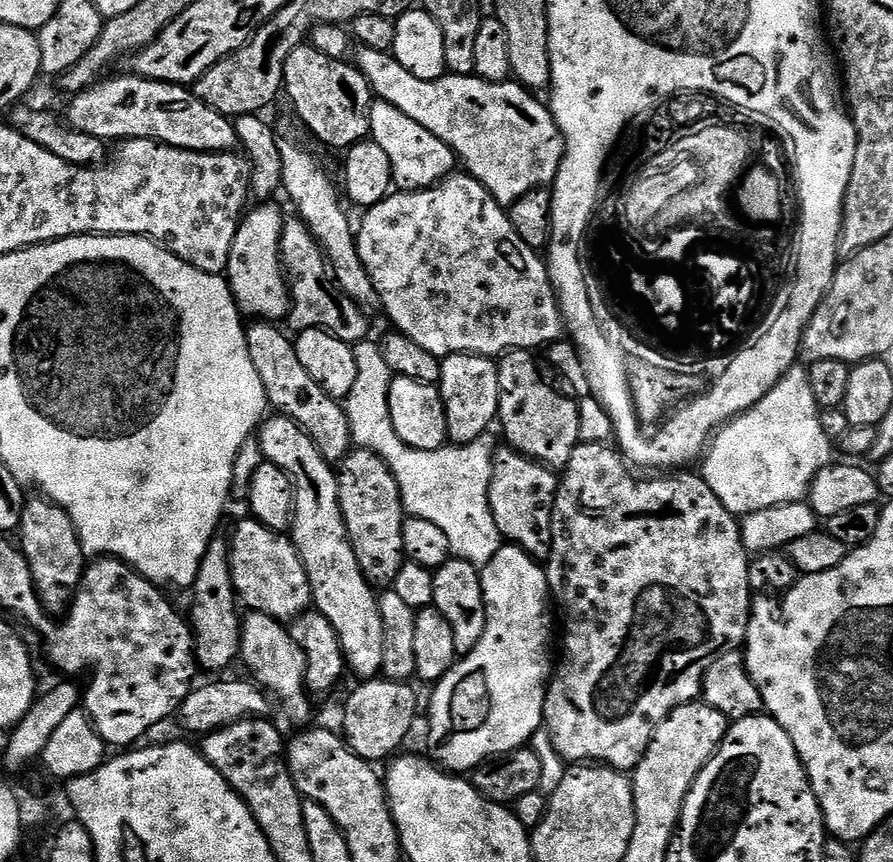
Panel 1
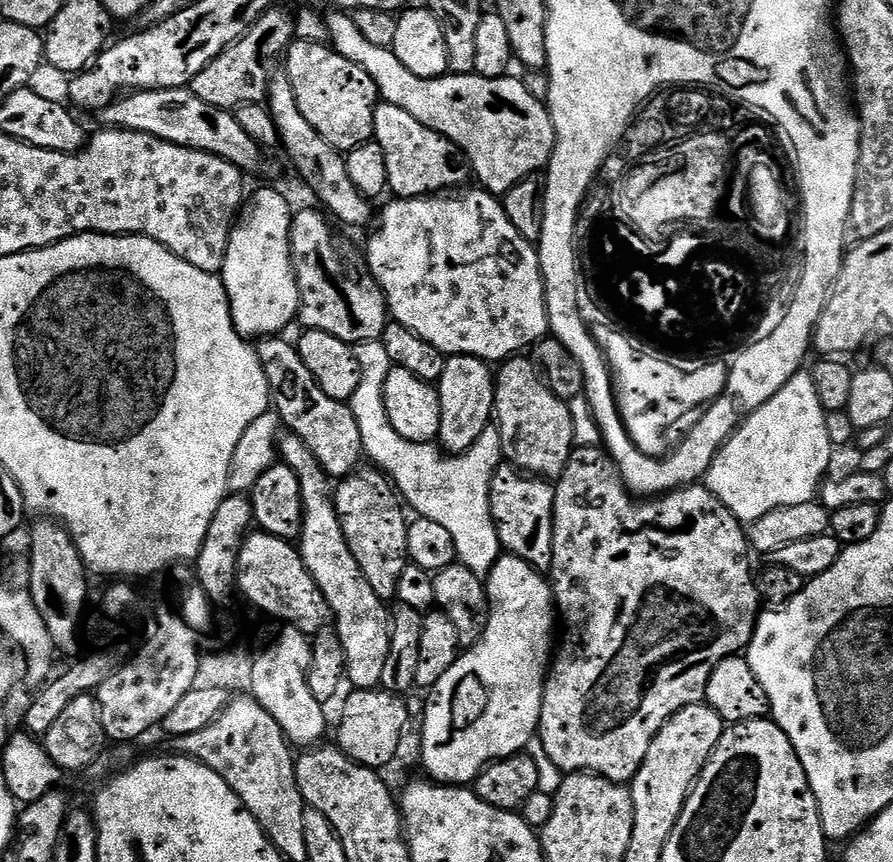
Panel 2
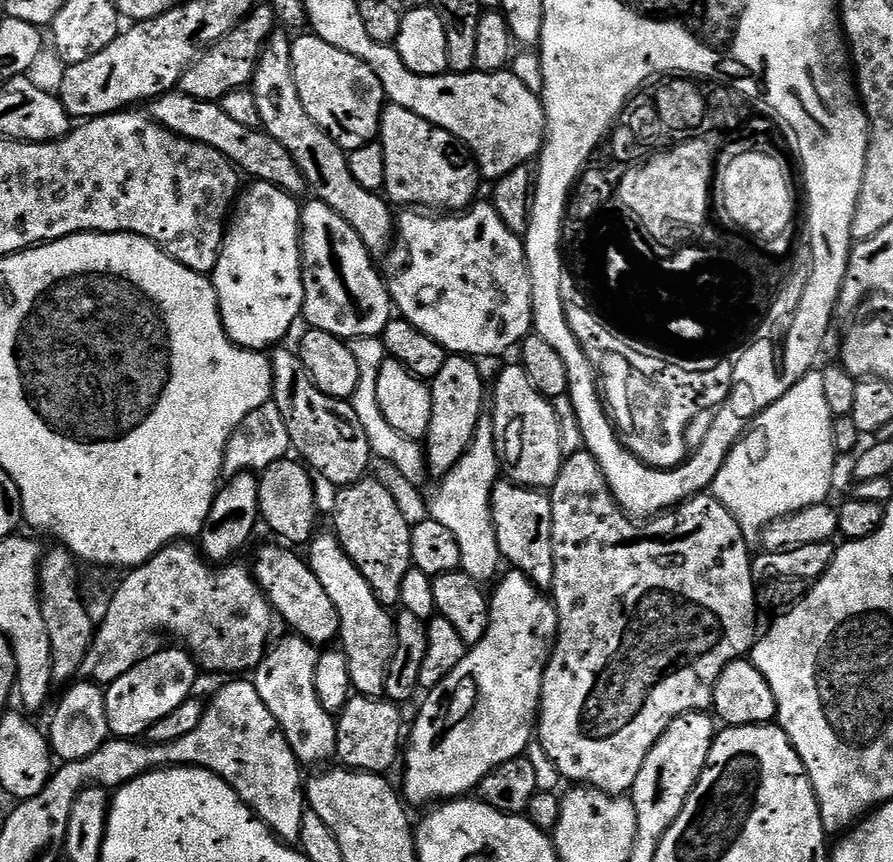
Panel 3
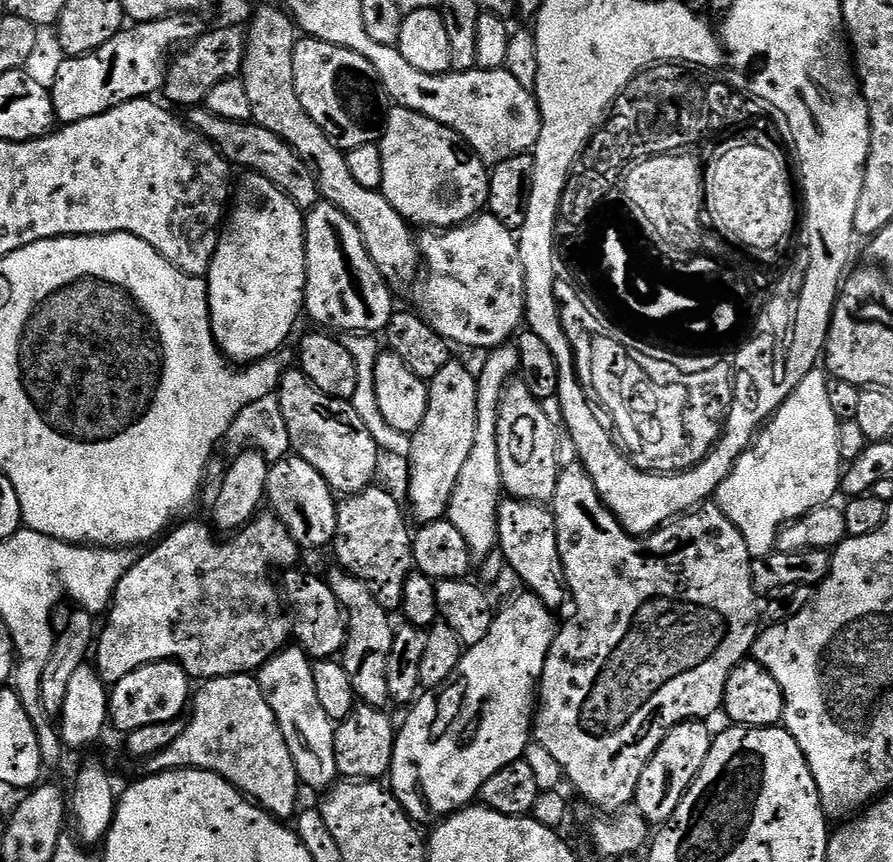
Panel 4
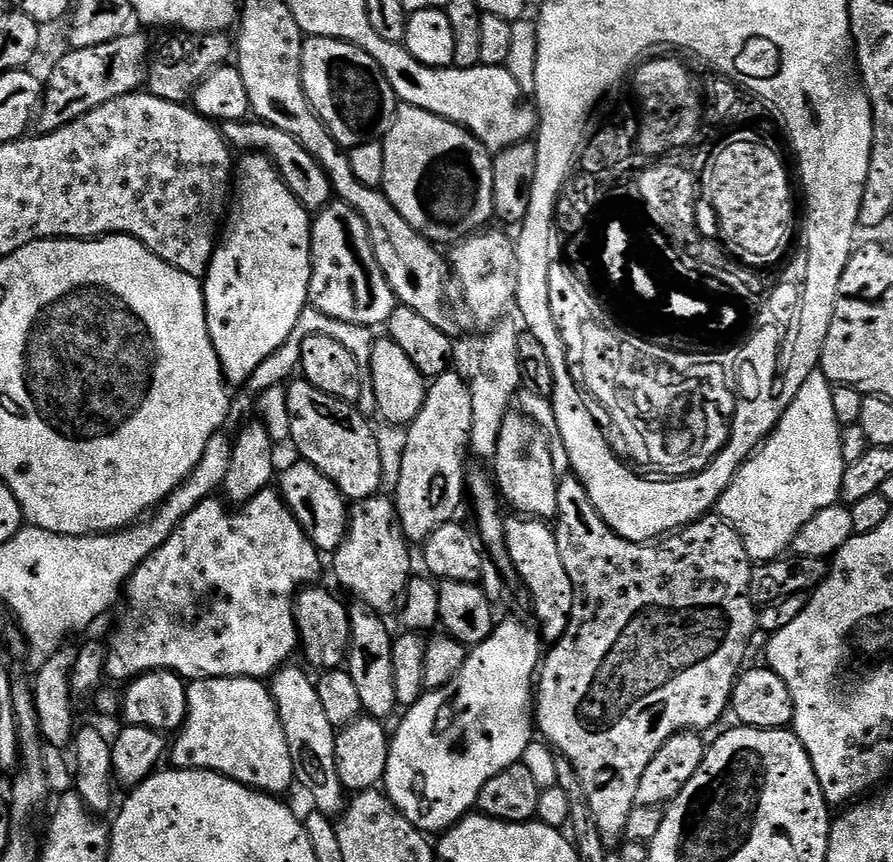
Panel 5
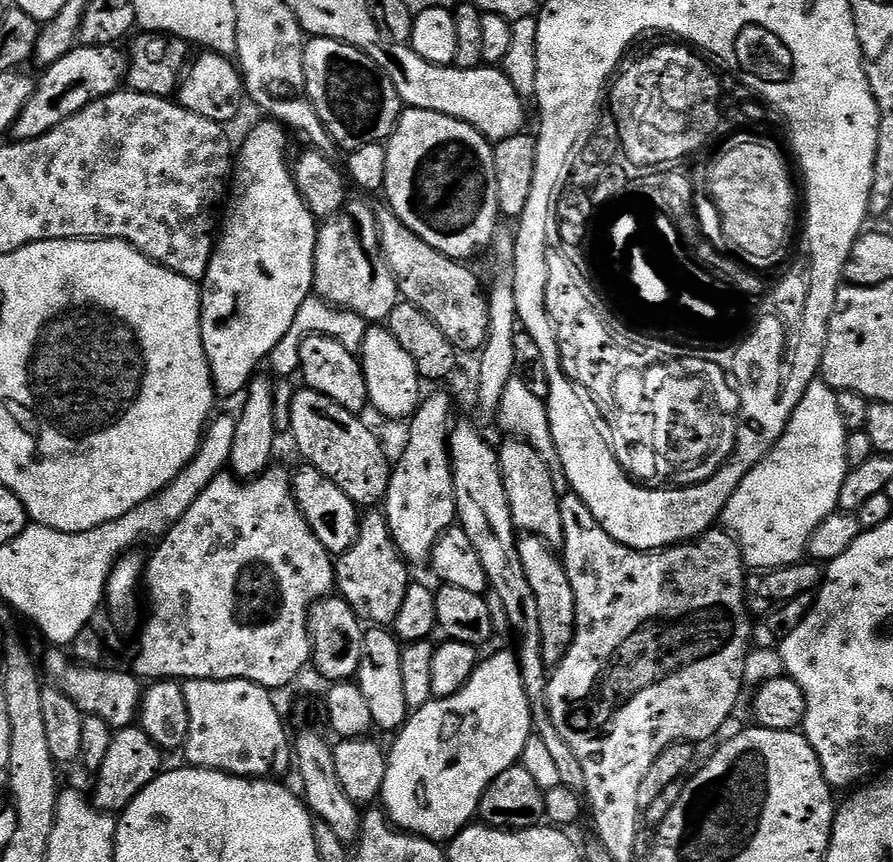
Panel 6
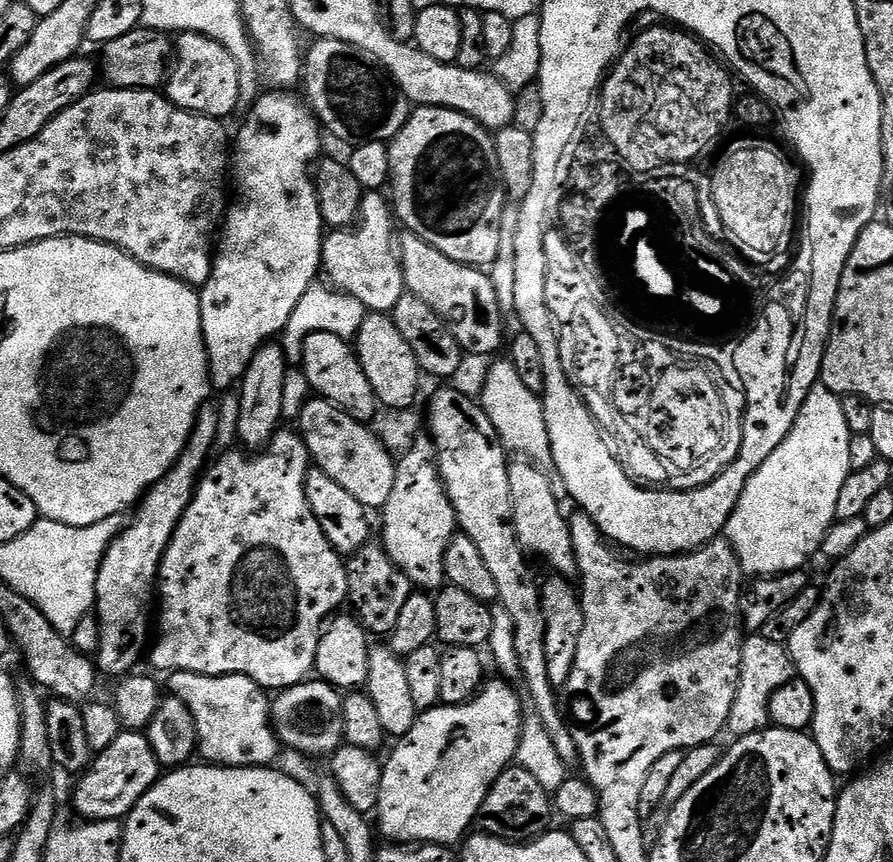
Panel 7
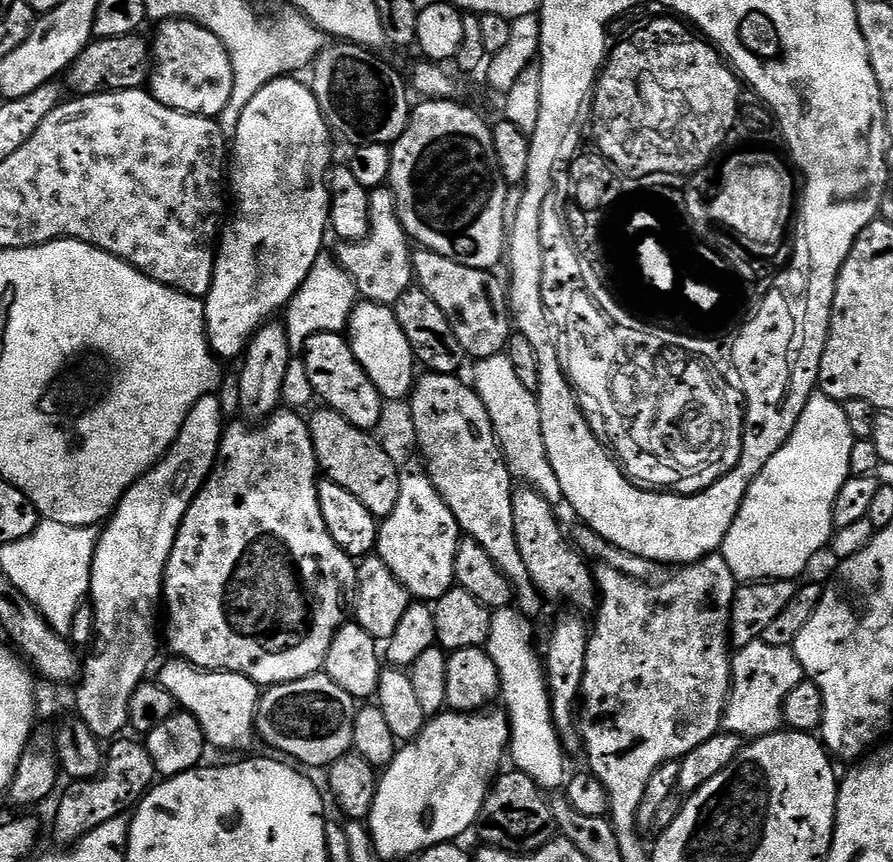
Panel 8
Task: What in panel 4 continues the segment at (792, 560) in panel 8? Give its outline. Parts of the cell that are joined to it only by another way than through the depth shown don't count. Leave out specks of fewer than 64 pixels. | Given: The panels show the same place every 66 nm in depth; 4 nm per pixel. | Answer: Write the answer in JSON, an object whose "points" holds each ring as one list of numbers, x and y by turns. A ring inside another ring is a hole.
{"points":[[817,366,815,368,812,368,810,370,810,374,806,374,806,378,802,378,802,382,798,382,798,386,793,390,793,392,790,394,790,398,786,398,786,402,782,402,782,406,772,415,771,420,767,421,761,427,757,437,752,442,751,448,748,449,747,452,743,452,740,457,738,458,738,462,736,465,732,468,732,472,726,477,724,481,721,482,719,486,716,487,716,494,714,497,714,504,715,507,720,508,722,510,722,514,726,514,726,518,730,518,730,522,734,522,734,526,738,526,738,530,742,534,742,538,746,538,746,550,750,550,750,554,754,558,759,558,762,556,770,556,772,555,775,546,776,546,776,539,778,538,778,534,780,533,780,529,784,527,785,524,791,524,792,521,797,520,798,518,802,518,804,515,806,515,810,510,814,510,815,508,821,508,823,504,829,503,833,498,832,495,837,495,837,493,840,492,840,477,842,475,842,461,840,458,840,455,838,454,838,430,840,429,840,421,836,420,834,418,834,409,830,407,830,401,828,397,828,381,830,377,825,371,823,367]]}

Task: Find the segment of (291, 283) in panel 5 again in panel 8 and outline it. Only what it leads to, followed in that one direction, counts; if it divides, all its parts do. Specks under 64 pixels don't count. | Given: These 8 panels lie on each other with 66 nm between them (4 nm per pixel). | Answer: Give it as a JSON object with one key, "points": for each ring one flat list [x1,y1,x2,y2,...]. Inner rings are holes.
{"points":[[300,78,271,80,266,86,262,86,262,90,258,90,258,94,254,94,254,98,250,98,250,106,246,106,246,110,242,110,242,119,238,121,234,143,230,148,230,192,231,195,232,192,236,195,236,201,234,201,233,204,231,201,230,215,223,225,222,235,218,241,216,269,214,270,212,288,209,290,208,295,203,297,202,300,204,305,206,344,221,361,232,360,235,356,236,359,243,357,248,347,248,342,252,339,252,335,255,334,262,325,269,323,269,321,275,317,272,315,274,315,279,308,280,311,287,309,289,302,292,301,292,295,300,289,302,282,306,278,306,274,310,274,314,262,325,251,324,232,326,236,330,228,328,202,330,199,330,169,334,164,334,161,332,161,332,140,334,141,334,133,332,129,329,128,326,118,318,106,315,94,305,81,304,84,300,81]]}

